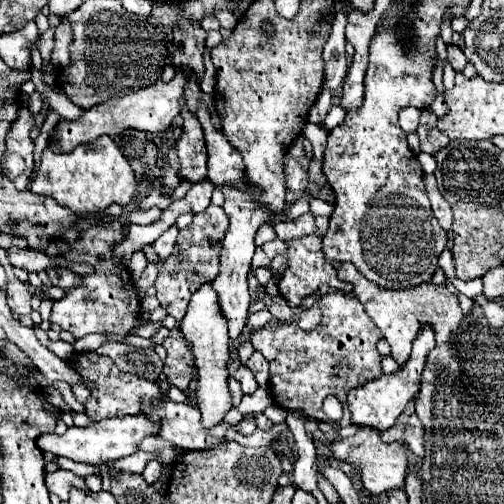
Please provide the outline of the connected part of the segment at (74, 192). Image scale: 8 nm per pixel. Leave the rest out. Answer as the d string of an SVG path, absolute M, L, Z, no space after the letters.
M102 136L90 144L82 144L68 154L54 154L48 146L42 152L38 178L32 192L54 198L60 206L70 208L78 216L100 216L108 206L126 206L136 194L136 178L130 162L110 136Z

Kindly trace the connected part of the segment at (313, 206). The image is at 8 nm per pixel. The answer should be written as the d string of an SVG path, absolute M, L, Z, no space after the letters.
M314 198L314 200L310 200L310 212L314 214L314 216L330 216L332 214L332 206L330 204L326 204L324 200L318 200L318 198Z

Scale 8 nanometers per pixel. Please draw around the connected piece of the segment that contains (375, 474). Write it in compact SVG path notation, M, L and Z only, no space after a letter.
M360 428L350 438L334 438L330 442L330 452L332 452L332 458L336 458L338 462L348 462L350 466L354 466L358 470L358 476L360 476L364 488L372 494L382 494L392 488L404 486L404 478L408 472L406 448L404 448L404 444L398 444L398 442L384 444L380 440L380 432L376 432L376 430Z

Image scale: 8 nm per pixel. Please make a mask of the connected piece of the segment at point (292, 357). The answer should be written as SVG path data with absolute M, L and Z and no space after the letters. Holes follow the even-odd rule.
M336 290L334 294L324 294L320 298L320 310L322 324L312 332L304 332L296 326L296 322L290 322L252 330L248 338L254 350L260 352L270 364L268 386L274 404L288 412L298 412L308 420L328 422L338 430L350 424L350 410L346 404L348 390L382 376L382 358L376 350L378 340L382 340L382 332L370 320L354 294L342 294ZM326 396L336 396L344 406L344 414L338 422L332 422L322 412L322 400Z

